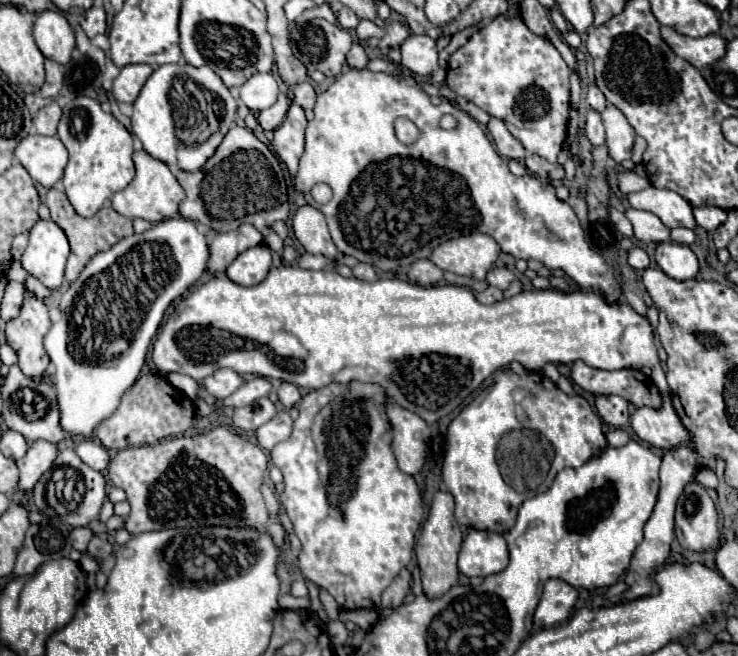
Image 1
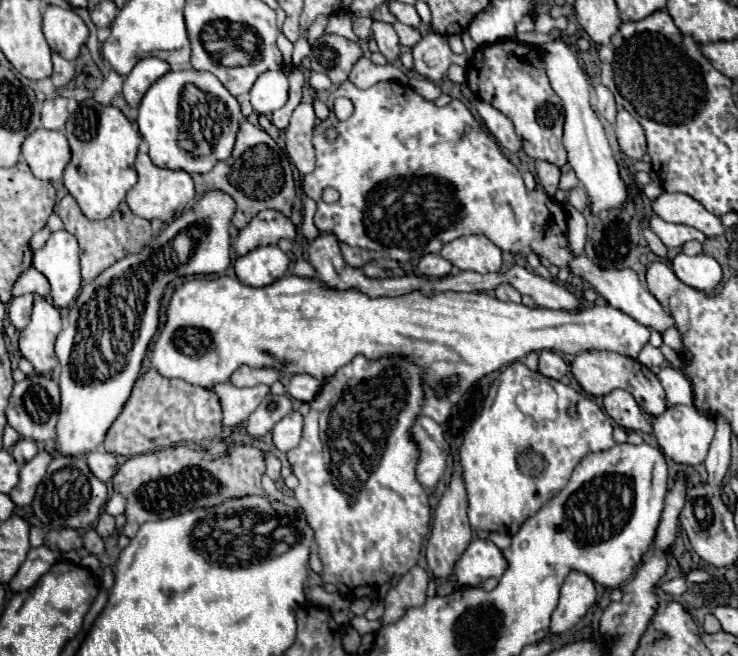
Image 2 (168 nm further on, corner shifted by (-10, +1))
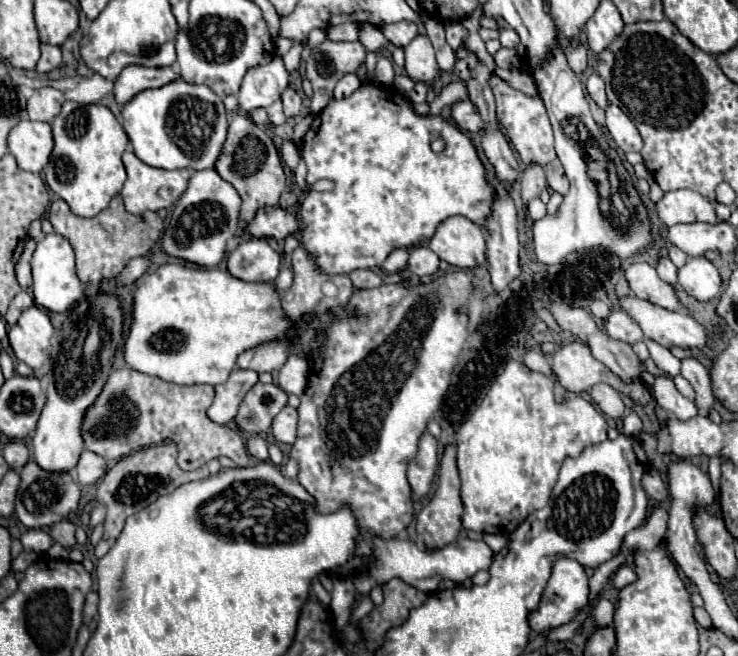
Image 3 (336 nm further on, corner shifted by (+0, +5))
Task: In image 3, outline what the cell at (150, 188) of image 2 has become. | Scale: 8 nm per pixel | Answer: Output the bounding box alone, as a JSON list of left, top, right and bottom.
[120,151,190,215]

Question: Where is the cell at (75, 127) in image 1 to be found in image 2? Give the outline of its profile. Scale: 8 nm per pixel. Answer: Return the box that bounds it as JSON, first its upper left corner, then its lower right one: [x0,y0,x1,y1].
[64,99,142,219]

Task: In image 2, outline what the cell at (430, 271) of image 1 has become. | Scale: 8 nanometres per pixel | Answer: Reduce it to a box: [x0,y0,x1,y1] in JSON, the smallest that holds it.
[418,253,452,279]

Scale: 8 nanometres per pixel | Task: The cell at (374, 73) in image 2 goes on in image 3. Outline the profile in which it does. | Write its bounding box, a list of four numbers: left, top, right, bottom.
[334,73,360,99]

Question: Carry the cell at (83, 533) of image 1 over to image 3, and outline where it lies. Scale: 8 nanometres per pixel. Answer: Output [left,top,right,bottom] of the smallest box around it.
[20,529,56,553]

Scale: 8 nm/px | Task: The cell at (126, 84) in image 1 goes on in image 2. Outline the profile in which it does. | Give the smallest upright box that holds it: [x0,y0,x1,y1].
[124,57,170,107]

